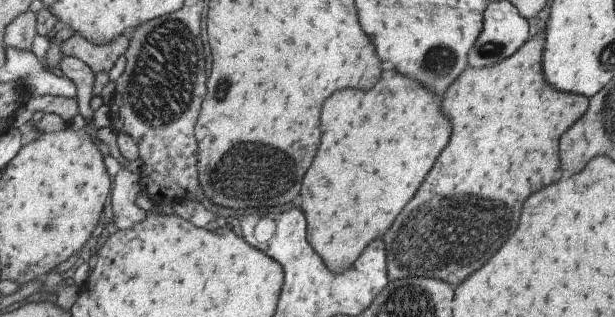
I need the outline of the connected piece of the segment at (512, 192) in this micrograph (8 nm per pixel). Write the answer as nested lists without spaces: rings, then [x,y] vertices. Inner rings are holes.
[[[543,30],[525,41],[513,57],[489,67],[466,67],[453,81],[445,97],[445,115],[453,117],[453,141],[441,153],[433,173],[425,179],[421,193],[385,235],[389,249],[389,277],[437,277],[459,285],[477,271],[515,231],[523,201],[537,189],[561,179],[557,161],[557,139],[587,109],[587,99],[549,89],[541,77]]]

